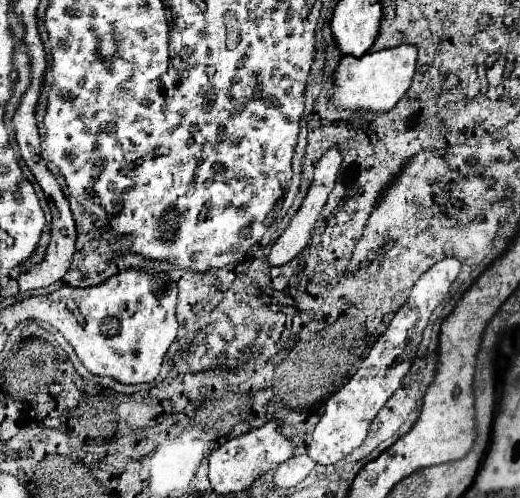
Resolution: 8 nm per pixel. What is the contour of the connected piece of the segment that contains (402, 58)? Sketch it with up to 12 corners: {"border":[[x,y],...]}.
{"border":[[412,44],[344,56],[332,88],[342,110],[386,112],[410,88]]}

